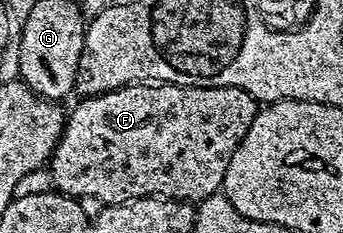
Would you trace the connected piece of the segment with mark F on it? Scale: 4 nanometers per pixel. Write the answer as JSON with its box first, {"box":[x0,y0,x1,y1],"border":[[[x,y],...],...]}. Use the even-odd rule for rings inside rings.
{"box":[46,81,258,205],"border":[[[144,81],[127,87],[119,87],[116,91],[104,91],[101,95],[89,95],[79,101],[81,103],[72,112],[70,110],[67,112],[64,120],[64,132],[61,133],[60,140],[57,141],[56,148],[51,153],[46,171],[52,174],[53,184],[51,183],[51,186],[59,194],[69,197],[85,195],[88,199],[97,199],[100,205],[129,203],[132,199],[151,199],[153,197],[177,201],[199,201],[217,194],[224,186],[230,157],[234,157],[234,149],[238,149],[242,137],[246,137],[246,129],[250,129],[258,110],[257,100],[240,87],[180,87],[177,83],[149,85]]]}

